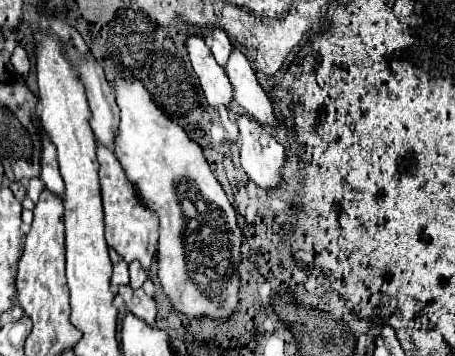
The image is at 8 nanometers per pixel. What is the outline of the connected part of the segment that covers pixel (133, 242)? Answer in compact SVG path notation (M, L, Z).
M98 144L98 162L100 162L100 184L102 184L102 200L106 214L106 242L124 260L138 258L142 268L148 272L156 256L156 244L158 244L156 214L152 214L144 204L140 204L140 198L136 196L132 184L128 184L128 178L124 176L124 170L120 168L120 162L116 160L114 152L104 148L102 144Z

